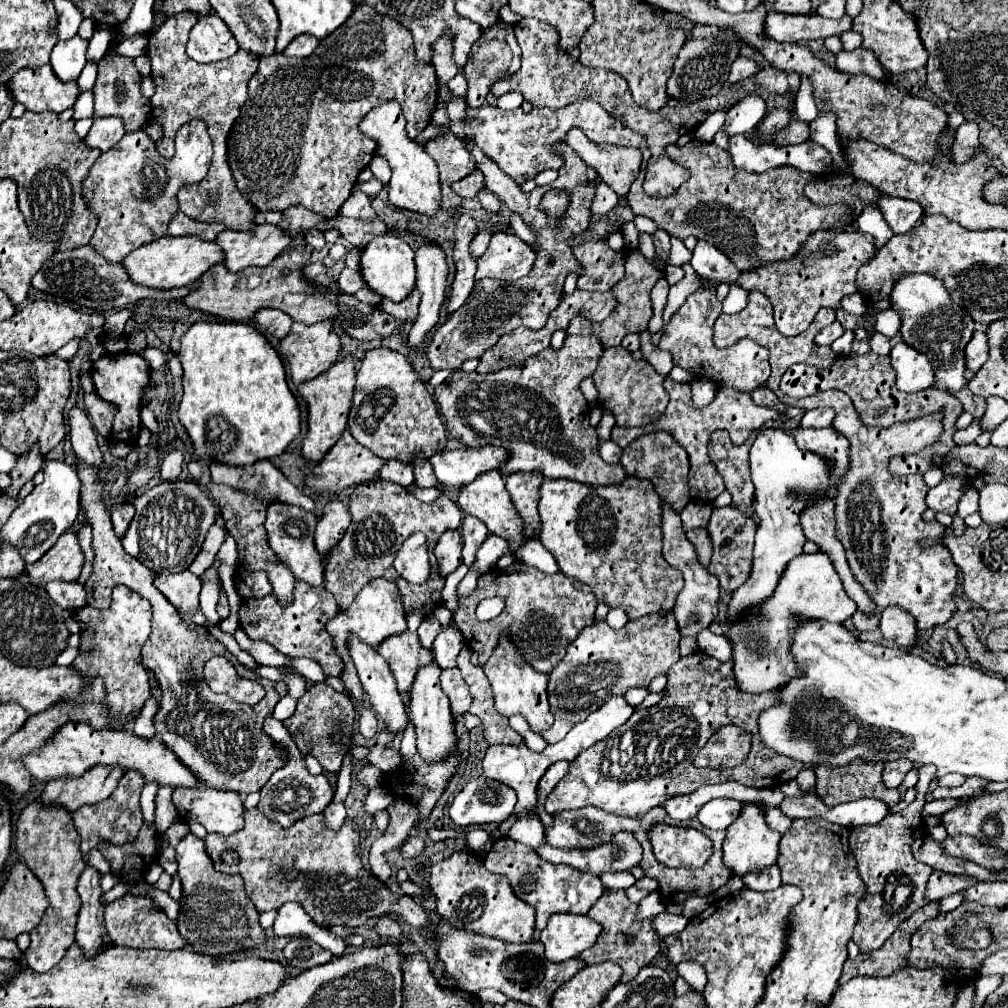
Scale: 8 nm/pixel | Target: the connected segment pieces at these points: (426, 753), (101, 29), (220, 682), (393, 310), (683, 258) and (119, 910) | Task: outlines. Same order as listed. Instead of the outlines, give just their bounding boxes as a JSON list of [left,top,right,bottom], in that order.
[[410,663,458,763],[86,25,114,61],[204,657,264,705],[380,289,420,323],[668,237,692,265],[104,895,186,949]]

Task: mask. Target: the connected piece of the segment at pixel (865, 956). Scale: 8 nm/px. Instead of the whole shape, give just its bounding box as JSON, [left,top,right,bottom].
[840,903,938,983]

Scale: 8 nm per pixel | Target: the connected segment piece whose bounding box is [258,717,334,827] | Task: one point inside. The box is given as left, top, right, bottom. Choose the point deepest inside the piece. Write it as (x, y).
(292, 793)

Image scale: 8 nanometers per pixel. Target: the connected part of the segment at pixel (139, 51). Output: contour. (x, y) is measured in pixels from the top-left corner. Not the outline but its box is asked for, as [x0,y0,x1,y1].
[116,35,148,57]

